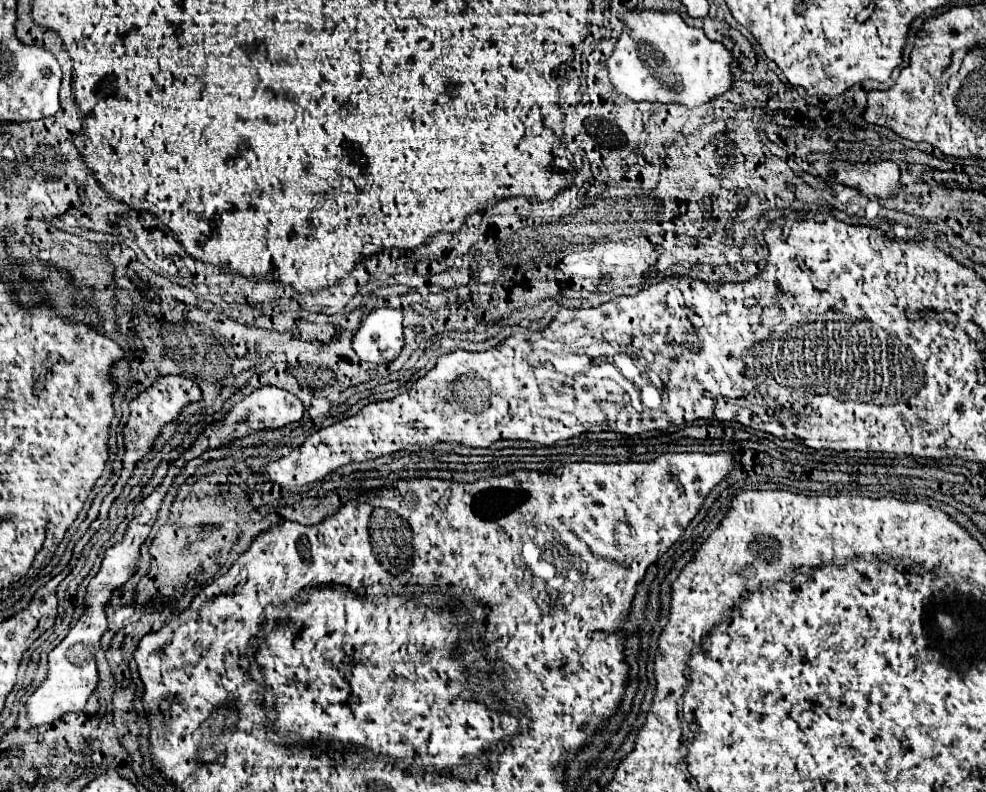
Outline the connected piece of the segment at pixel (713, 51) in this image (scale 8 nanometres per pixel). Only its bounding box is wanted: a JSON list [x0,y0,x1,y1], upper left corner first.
[607,8,731,108]

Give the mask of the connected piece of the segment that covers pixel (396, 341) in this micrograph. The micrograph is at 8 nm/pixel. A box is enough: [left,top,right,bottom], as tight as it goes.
[353,310,403,364]

